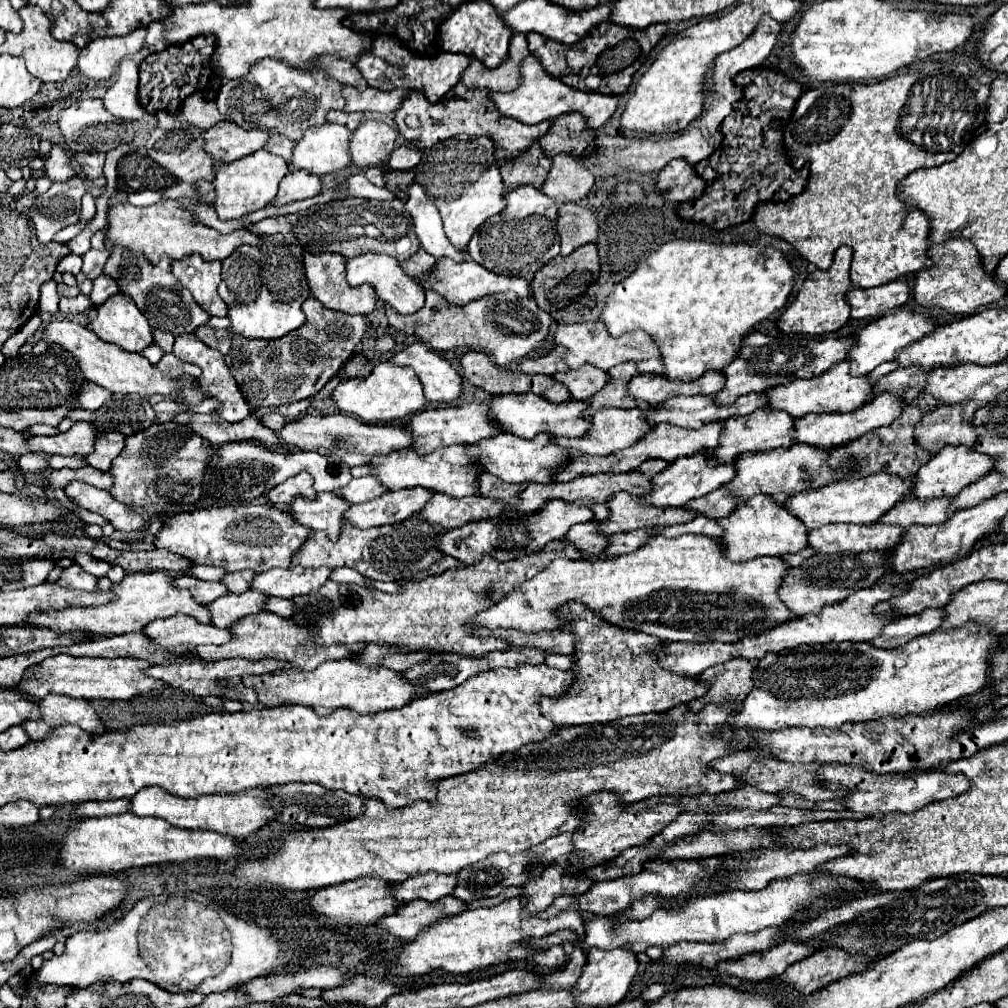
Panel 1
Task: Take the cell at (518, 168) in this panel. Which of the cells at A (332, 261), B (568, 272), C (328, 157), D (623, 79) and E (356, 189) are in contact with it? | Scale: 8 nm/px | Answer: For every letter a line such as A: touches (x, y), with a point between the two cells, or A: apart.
A: apart
B: apart
C: apart
D: apart
E: apart

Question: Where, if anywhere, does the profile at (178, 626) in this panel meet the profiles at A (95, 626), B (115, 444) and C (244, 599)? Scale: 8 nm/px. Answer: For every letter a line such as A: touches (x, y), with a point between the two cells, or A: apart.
A: touches (172, 616)
B: apart
C: touches (217, 626)

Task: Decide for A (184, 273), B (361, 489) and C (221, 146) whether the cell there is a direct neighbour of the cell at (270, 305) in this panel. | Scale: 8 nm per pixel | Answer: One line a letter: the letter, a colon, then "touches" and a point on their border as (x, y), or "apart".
A: touches (217, 290)
B: apart
C: apart

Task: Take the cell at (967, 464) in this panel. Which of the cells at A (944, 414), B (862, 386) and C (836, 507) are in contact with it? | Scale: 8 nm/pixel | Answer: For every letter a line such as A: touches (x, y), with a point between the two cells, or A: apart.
A: touches (952, 445)
B: apart
C: touches (912, 486)

